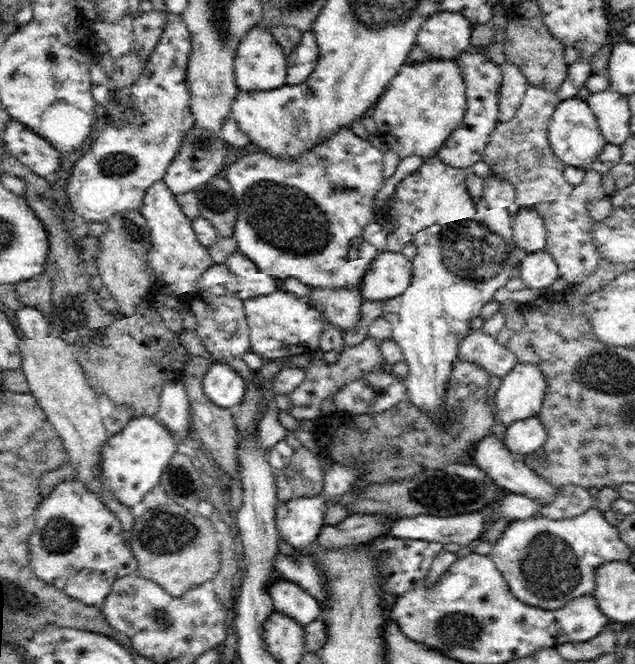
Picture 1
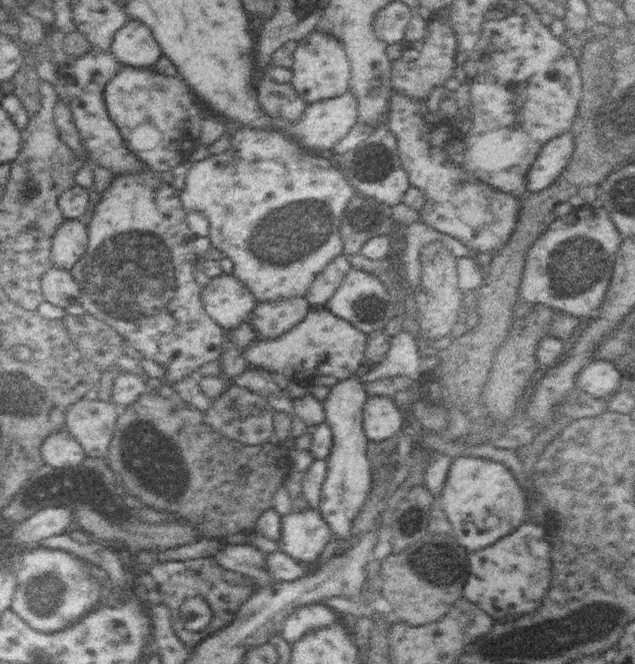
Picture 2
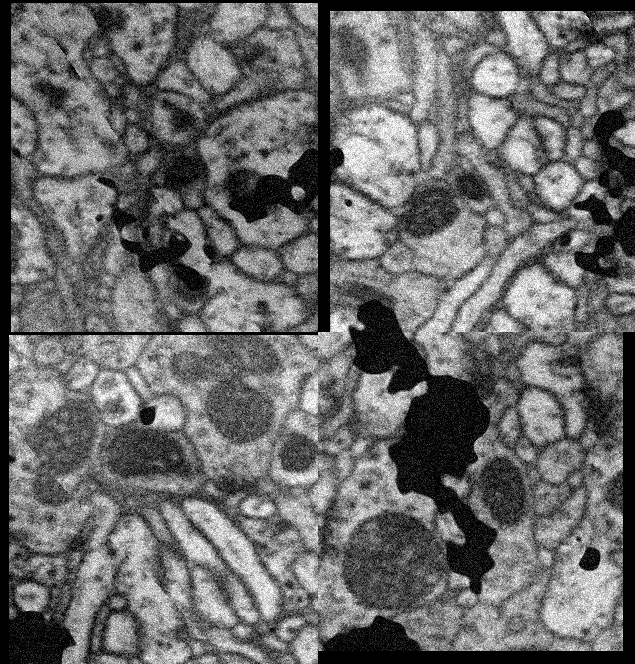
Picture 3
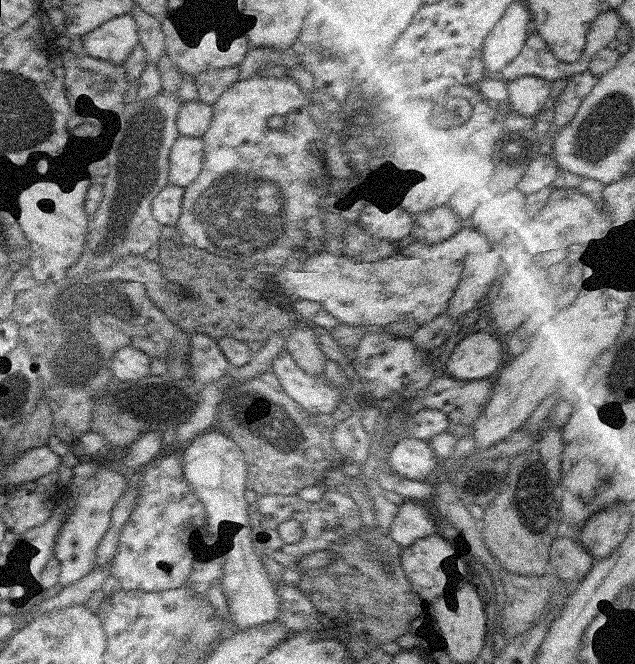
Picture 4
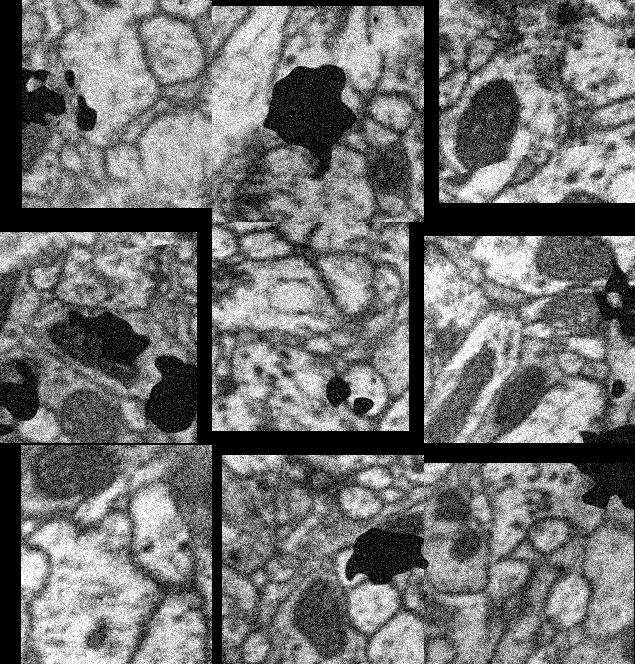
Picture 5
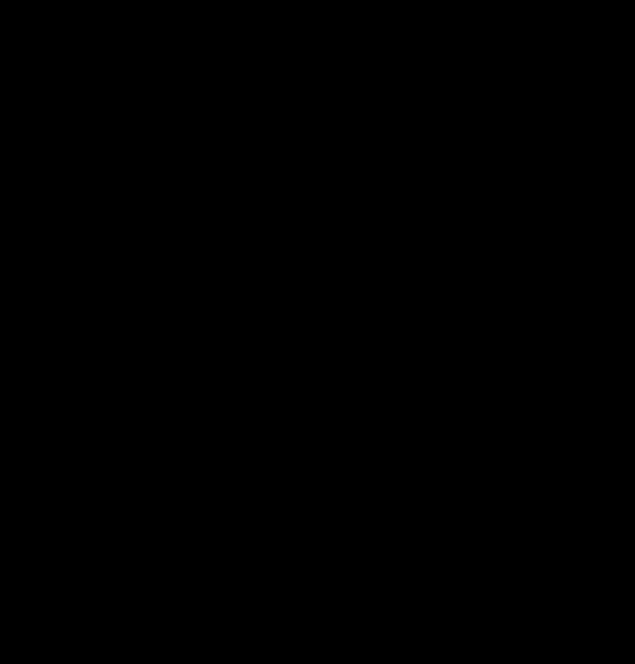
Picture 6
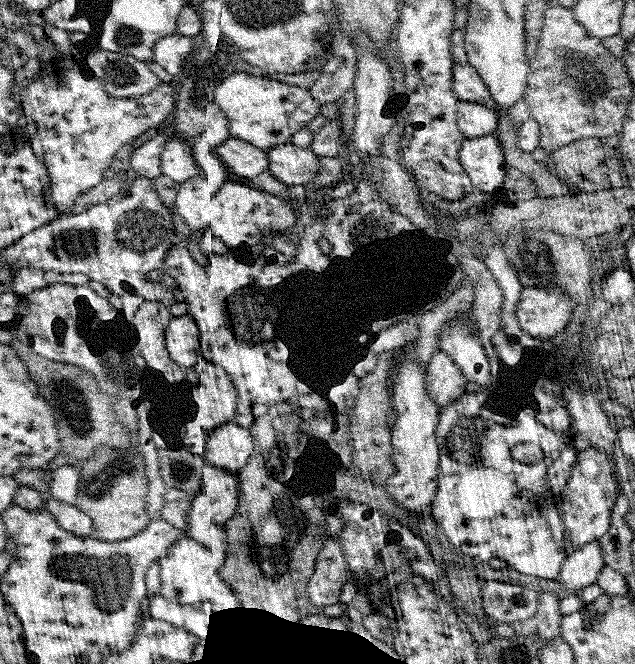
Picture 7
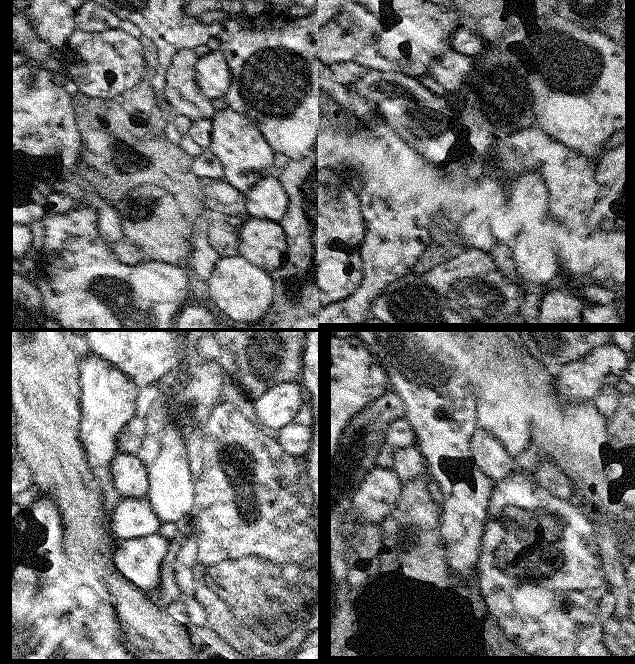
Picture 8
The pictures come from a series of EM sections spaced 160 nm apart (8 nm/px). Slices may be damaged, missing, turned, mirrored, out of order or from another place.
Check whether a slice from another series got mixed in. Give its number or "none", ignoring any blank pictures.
none

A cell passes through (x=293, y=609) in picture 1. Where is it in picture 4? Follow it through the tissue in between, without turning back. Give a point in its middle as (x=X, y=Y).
(x=413, y=519)

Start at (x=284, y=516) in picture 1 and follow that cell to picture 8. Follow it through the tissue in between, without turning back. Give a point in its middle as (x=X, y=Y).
(x=246, y=155)

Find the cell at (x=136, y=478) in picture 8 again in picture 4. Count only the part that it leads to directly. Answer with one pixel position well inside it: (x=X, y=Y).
(x=193, y=119)

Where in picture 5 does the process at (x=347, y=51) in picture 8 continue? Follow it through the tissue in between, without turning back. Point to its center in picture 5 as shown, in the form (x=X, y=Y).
(x=462, y=17)

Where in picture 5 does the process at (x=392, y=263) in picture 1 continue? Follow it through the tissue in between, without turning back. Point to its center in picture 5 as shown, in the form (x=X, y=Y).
(x=216, y=243)

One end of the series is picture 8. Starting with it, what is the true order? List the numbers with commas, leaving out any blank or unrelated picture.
8, 7, 5, 4, 3, 2, 1

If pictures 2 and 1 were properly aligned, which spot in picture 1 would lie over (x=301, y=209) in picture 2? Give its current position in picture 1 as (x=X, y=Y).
(x=271, y=190)

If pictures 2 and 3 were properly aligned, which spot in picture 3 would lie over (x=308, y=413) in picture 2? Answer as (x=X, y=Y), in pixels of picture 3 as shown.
(x=570, y=73)

